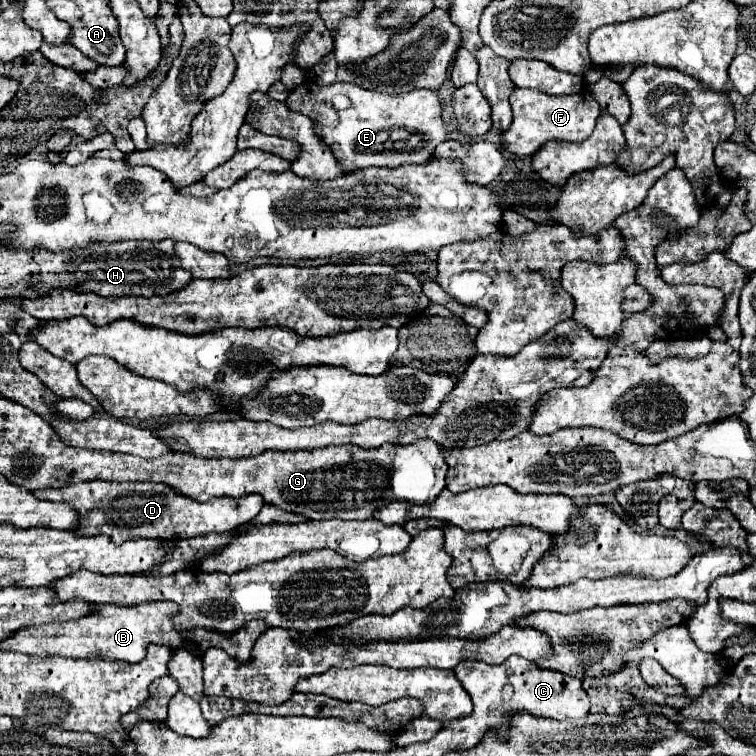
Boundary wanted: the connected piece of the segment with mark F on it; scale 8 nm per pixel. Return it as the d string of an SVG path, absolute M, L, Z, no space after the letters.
M514 88L510 94L510 106L514 120L508 130L502 132L502 146L516 156L532 156L548 140L582 142L592 134L594 124L602 114L600 104L588 90L572 96L550 96L536 90Z

